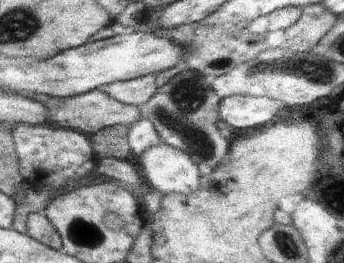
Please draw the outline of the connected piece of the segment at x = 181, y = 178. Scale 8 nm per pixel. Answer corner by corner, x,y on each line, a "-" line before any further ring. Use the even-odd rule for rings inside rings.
158,142
147,147
140,156
144,183
150,184
164,195
178,192
191,194
200,185
197,163
183,149

